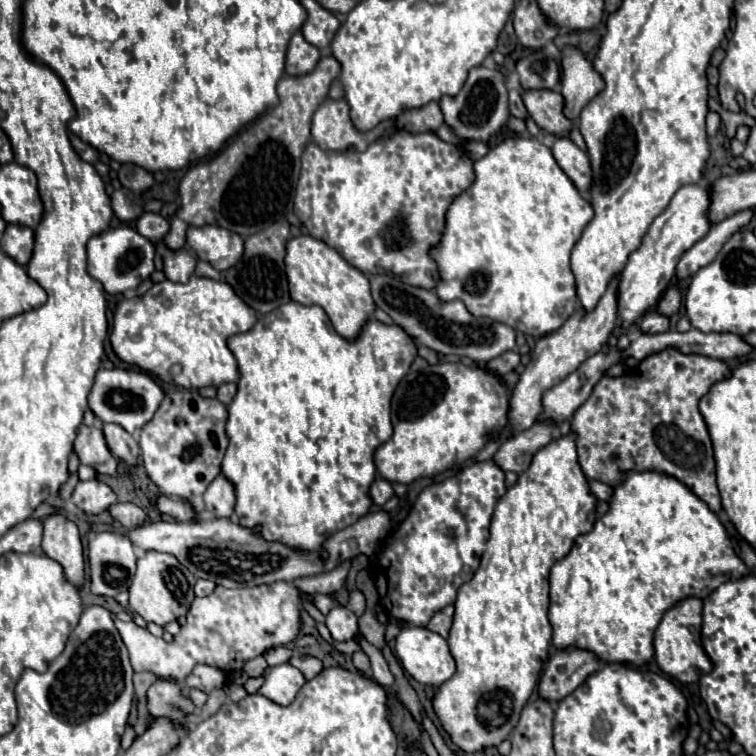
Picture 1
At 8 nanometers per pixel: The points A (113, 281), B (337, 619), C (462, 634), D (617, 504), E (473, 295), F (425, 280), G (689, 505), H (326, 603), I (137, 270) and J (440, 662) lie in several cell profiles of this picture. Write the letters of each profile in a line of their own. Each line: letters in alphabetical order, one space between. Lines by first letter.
A I
B
C
D G
E
F
H
J

